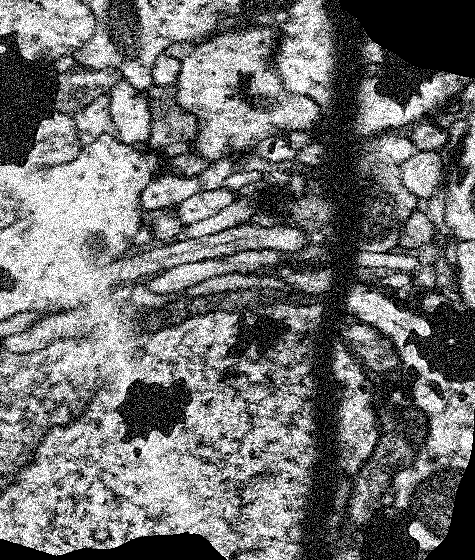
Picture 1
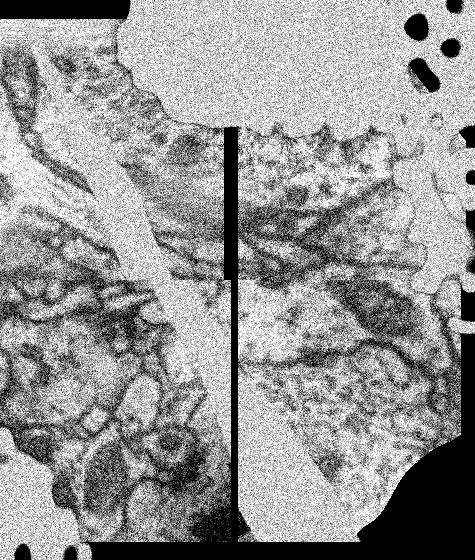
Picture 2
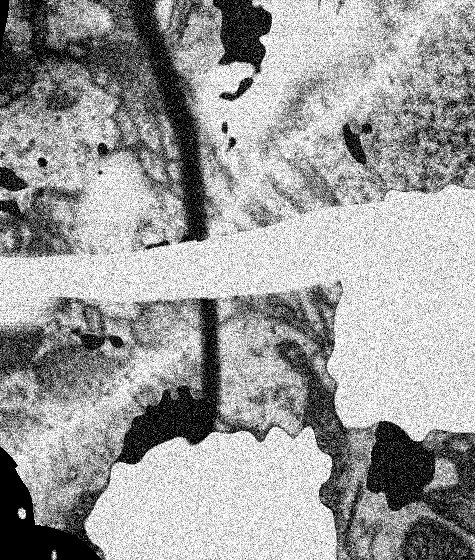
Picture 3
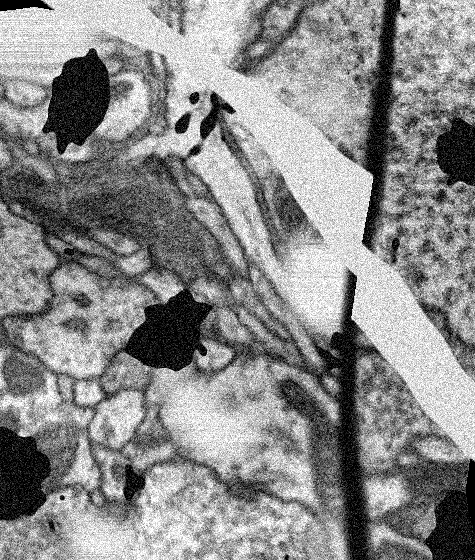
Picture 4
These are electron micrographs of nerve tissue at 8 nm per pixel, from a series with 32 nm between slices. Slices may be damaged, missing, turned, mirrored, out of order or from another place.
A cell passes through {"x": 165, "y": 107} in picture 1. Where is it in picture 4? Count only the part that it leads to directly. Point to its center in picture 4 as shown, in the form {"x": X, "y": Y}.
{"x": 128, "y": 369}

